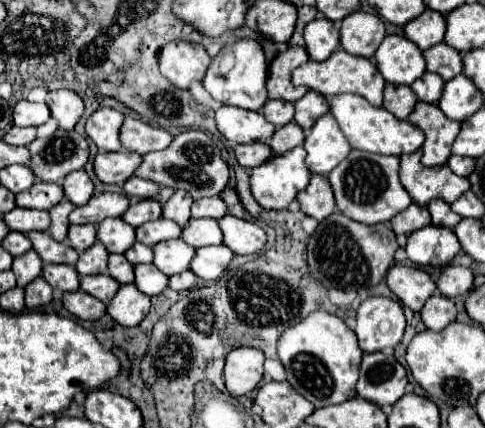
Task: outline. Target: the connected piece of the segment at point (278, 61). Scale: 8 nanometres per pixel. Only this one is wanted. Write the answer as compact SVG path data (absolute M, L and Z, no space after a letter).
M288 47L269 64L266 89L268 99L284 99L284 101L298 101L308 91L306 87L294 87L290 75L296 67L308 61L308 53L304 47Z

